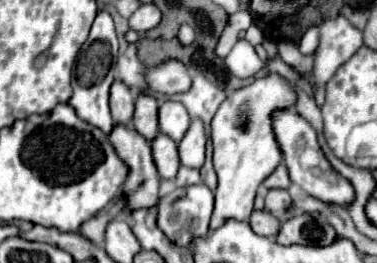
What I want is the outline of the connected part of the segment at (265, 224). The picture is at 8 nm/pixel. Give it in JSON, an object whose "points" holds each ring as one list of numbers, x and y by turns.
{"points":[[255,210,253,214,251,214,251,218,249,218,249,224,251,224,251,228,257,232,257,234,261,234,261,236,271,236,271,238,275,238,277,236,277,232,279,232,279,228,281,228,281,224,279,224,279,220,273,216,273,214,269,214,267,210]]}

